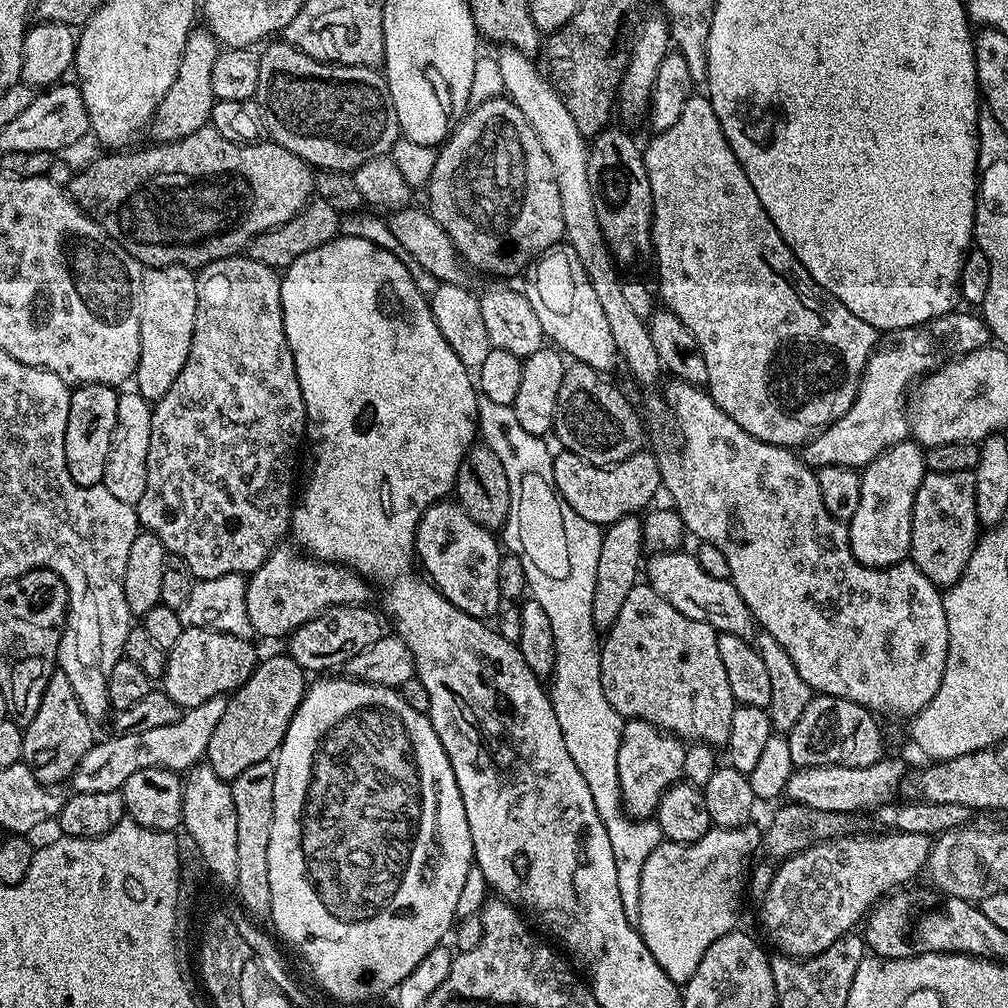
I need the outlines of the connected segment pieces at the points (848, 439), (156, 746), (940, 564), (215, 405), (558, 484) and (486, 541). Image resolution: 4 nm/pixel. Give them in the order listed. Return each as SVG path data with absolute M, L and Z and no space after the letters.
M953 310L925 324L899 328L883 337L883 346L869 356L860 378L853 405L825 430L817 432L802 448L802 459L809 468L850 466L863 470L887 448L909 439L908 398L914 382L928 375L945 360L963 356L989 343L988 327L975 311Z
M215 696L202 706L187 709L178 722L170 722L170 726L157 726L155 730L142 730L142 734L121 732L112 734L109 740L93 743L92 749L83 756L75 774L72 775L71 785L75 792L115 792L120 790L130 774L147 767L168 768L179 774L187 773L189 768L201 763L208 755L210 738L222 722L222 714L226 714L228 696Z
M925 471L918 494L914 494L912 507L911 563L916 564L937 588L947 590L958 582L958 578L962 578L981 532L982 525L974 502L972 472L938 474Z
M246 254L215 260L214 262L204 265L203 268L196 272L198 306L196 307L196 317L194 318L194 338L192 339L192 345L190 346L190 354L186 358L186 366L182 366L182 374L178 374L178 378L174 378L174 386L170 386L170 390L166 390L166 394L162 394L162 398L155 401L152 409L152 421L150 422L150 454L148 455L148 469L146 470L146 490L142 490L142 498L134 505L136 509L136 518L147 531L152 532L161 540L161 542L163 542L164 547L168 549L171 555L182 558L182 562L186 562L186 566L191 570L193 577L201 580L218 578L219 576L234 574L235 572L241 574L251 574L256 572L258 566L262 566L262 562L266 562L268 555L277 548L281 541L283 541L290 532L292 510L294 507L294 492L292 496L292 475L296 472L296 451L300 448L300 439L303 441L306 436L306 421L308 415L304 409L304 395L302 394L302 386L298 382L294 354L290 350L290 342L286 338L286 330L284 329L282 290L280 289L281 279L281 273L277 271L277 269L266 266L257 260L252 260Z
M560 450L555 453L552 469L554 478L551 483L559 499L564 500L570 506L570 510L574 510L574 514L586 518L586 522L594 522L601 526L612 524L626 515L635 516L643 513L653 503L651 500L662 492L658 462L655 455L648 450L638 451L638 458L631 456L630 462L623 460L622 468L618 467L618 470L616 464L614 470L609 470L603 464L591 464L578 458L578 454Z
M445 498L439 504L429 506L422 514L416 527L416 546L414 549L415 555L418 557L419 567L421 564L425 568L423 571L432 585L451 604L458 606L458 610L470 614L475 620L485 622L491 621L491 616L493 615L493 619L502 608L502 597L498 590L498 562L502 555L502 548L497 537L495 540L492 536L495 535L489 529L478 526L478 522L474 522L474 518L470 518L470 514L466 514L466 510L462 510L460 504Z

